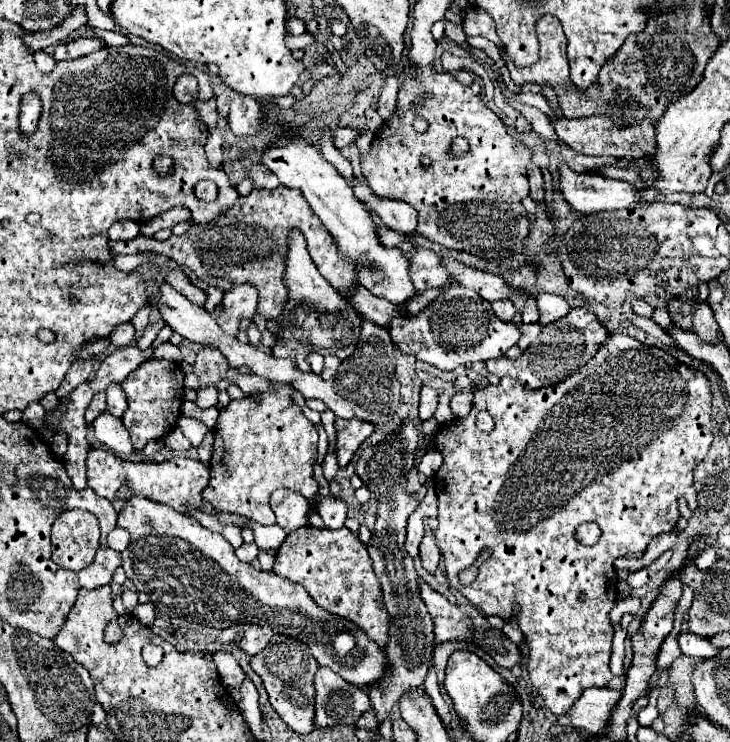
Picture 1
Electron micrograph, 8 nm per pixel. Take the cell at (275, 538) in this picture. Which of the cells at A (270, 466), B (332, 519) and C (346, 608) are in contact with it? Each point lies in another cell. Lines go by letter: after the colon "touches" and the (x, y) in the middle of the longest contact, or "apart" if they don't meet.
A: touches (261, 522)
B: apart
C: touches (282, 543)

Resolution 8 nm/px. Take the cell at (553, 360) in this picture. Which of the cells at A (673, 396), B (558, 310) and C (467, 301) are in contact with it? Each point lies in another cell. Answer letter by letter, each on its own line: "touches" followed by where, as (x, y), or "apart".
A: touches (561, 380)
B: touches (558, 319)
C: touches (494, 357)

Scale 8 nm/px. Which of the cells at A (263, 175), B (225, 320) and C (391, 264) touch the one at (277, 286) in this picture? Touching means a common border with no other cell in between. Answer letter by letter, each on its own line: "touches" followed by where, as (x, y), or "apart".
A: touches (266, 187)
B: touches (252, 286)
C: touches (320, 221)

